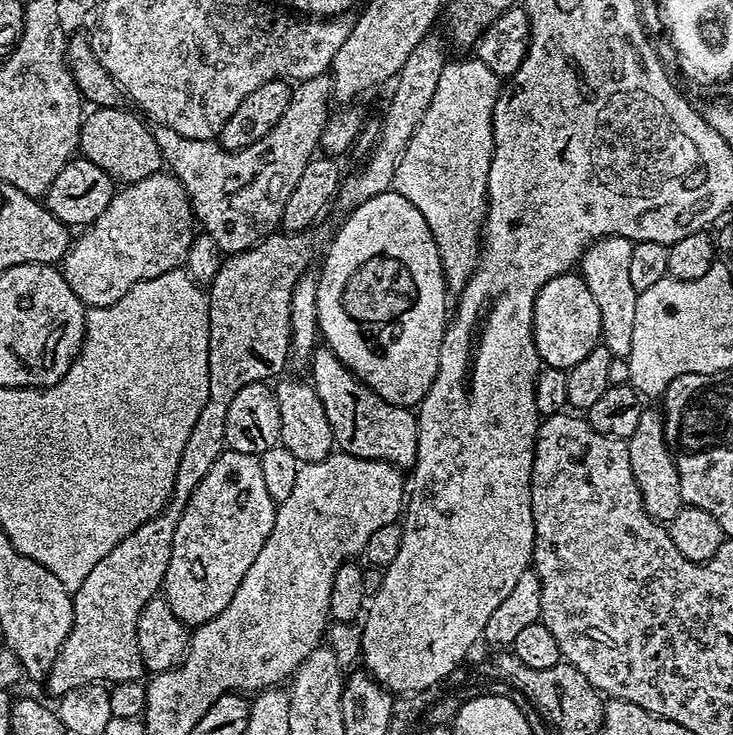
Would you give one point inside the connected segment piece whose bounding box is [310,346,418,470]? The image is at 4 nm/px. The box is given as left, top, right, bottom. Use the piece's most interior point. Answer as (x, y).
(363, 424)

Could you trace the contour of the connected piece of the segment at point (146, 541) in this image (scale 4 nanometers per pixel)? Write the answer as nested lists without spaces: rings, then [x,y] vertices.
[[[308,232],[273,234],[245,252],[234,252],[221,259],[218,274],[206,288],[210,310],[210,394],[202,414],[198,414],[198,422],[194,422],[186,450],[182,450],[172,499],[153,520],[147,520],[134,534],[122,538],[86,574],[86,582],[74,589],[72,629],[46,677],[53,698],[65,696],[74,686],[145,679],[142,650],[138,650],[138,618],[146,602],[157,599],[163,589],[170,550],[174,550],[174,530],[178,530],[190,494],[194,494],[198,482],[206,478],[210,466],[226,451],[226,413],[230,411],[230,402],[234,402],[234,394],[242,386],[263,384],[279,377],[283,373],[280,371],[290,364],[290,298],[298,278],[313,267],[316,248],[310,237]]]

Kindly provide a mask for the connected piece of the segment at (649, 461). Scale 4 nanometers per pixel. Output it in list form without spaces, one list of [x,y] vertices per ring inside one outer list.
[[[645,407],[640,413],[633,436],[628,437],[627,441],[630,466],[634,470],[634,482],[638,482],[646,514],[661,522],[672,520],[674,514],[678,514],[678,510],[685,507],[685,502],[682,498],[682,486],[678,482],[676,460],[664,437],[663,415],[657,409],[655,412],[654,409]]]

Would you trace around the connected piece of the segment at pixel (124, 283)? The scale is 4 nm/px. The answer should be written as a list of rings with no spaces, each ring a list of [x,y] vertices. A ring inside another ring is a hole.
[[[168,172],[148,175],[119,189],[106,210],[69,245],[60,264],[67,285],[85,307],[113,305],[131,286],[181,267],[196,237],[192,201]]]

